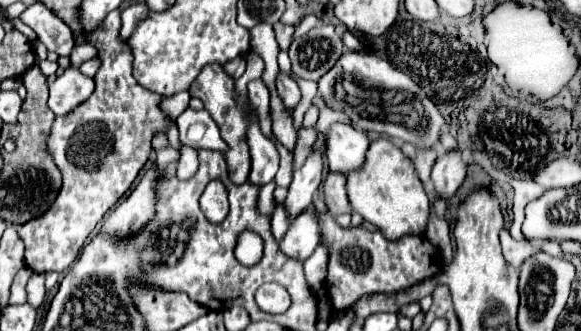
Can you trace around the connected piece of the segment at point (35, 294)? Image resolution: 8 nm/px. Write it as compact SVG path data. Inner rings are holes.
M33 274L27 284L27 302L39 306L45 298L45 274Z

